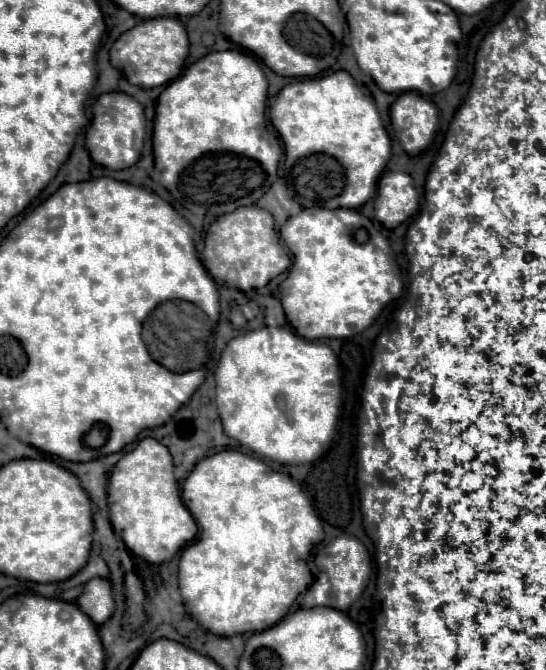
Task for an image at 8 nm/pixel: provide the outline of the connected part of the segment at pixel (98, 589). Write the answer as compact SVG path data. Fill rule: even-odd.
M92 578L90 582L86 582L76 604L96 624L104 624L114 612L114 598L112 598L110 582L106 578Z

